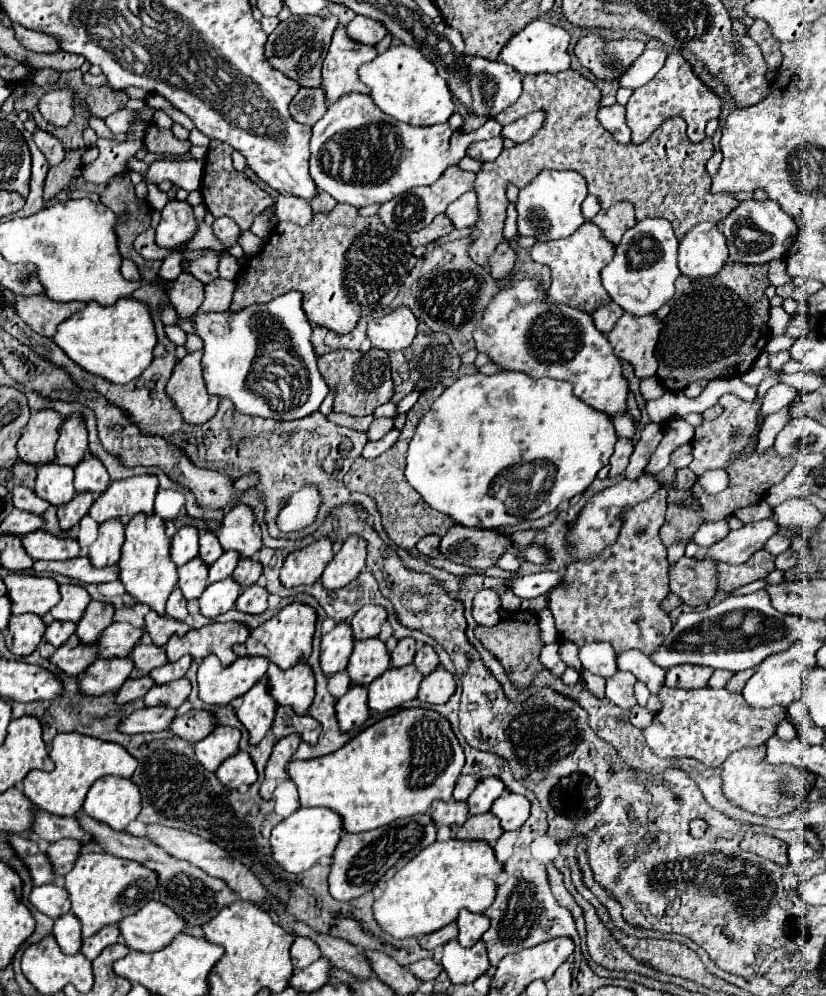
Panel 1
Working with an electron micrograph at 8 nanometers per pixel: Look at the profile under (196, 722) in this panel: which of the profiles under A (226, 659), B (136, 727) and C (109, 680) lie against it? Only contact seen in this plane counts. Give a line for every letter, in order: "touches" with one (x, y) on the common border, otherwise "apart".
A: apart
B: touches (169, 723)
C: apart

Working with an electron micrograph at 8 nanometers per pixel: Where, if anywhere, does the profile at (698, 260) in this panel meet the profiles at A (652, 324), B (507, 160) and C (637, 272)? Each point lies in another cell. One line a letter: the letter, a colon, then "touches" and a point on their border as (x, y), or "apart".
A: apart
B: touches (695, 225)
C: touches (677, 258)

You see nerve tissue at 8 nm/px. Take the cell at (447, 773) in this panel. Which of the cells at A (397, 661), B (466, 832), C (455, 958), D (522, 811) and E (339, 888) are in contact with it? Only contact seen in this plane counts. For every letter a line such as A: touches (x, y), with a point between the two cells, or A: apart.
A: apart
B: apart
C: apart
D: apart
E: touches (386, 824)

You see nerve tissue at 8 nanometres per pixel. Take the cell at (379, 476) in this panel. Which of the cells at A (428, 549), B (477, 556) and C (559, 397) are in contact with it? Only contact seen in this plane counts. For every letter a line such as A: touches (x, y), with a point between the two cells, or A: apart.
A: touches (424, 537)
B: touches (448, 530)
C: touches (419, 493)

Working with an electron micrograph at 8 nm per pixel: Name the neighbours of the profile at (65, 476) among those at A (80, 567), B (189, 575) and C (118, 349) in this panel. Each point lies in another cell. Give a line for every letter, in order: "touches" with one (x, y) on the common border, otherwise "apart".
A: apart
B: apart
C: apart

